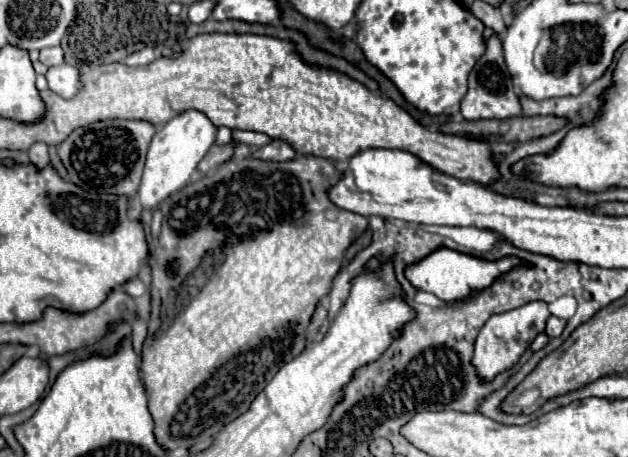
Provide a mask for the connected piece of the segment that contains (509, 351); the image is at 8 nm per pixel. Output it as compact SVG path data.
M530 301L528 305L510 309L506 313L492 315L480 329L476 343L474 343L472 365L478 373L478 377L484 383L490 383L498 373L512 369L518 363L518 359L522 357L522 353L528 349L528 345L534 341L534 337L544 331L548 317L550 317L550 311L544 301Z

